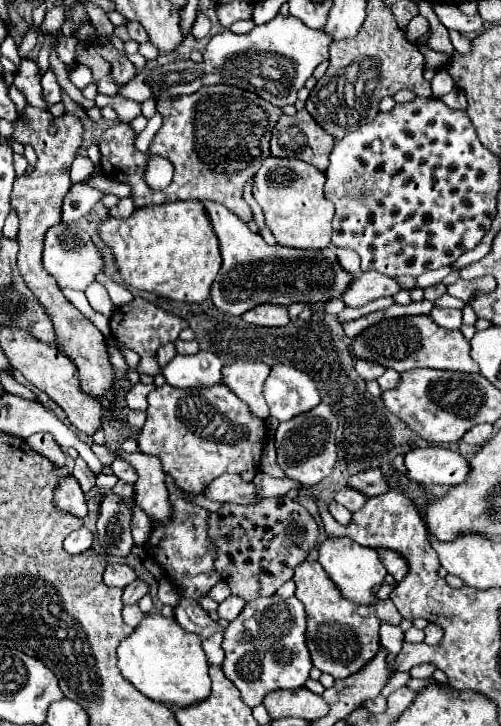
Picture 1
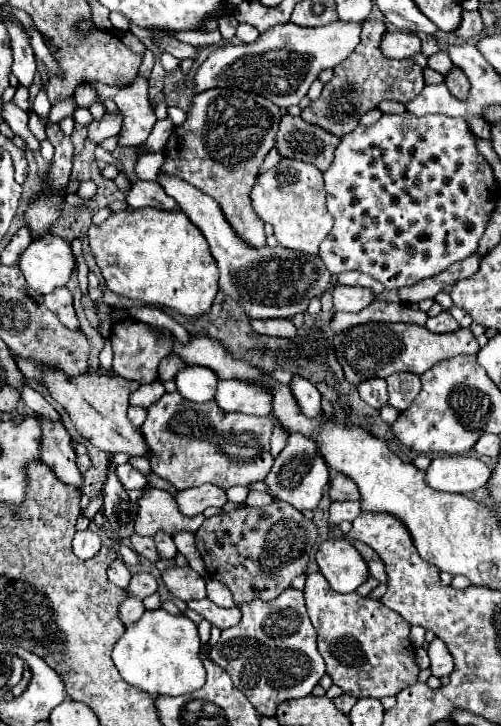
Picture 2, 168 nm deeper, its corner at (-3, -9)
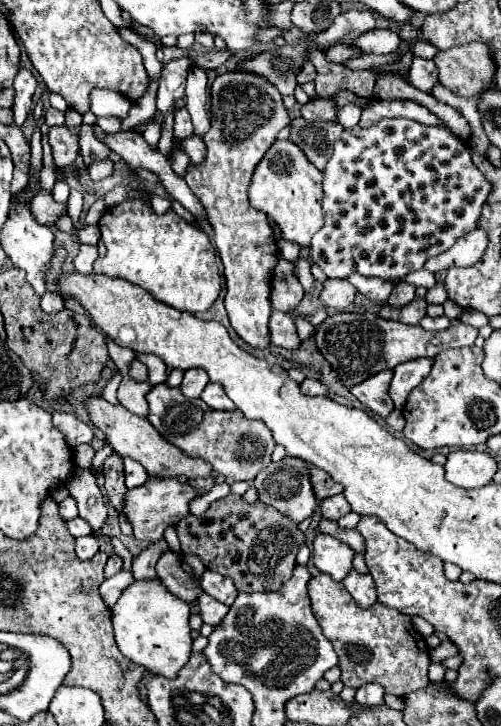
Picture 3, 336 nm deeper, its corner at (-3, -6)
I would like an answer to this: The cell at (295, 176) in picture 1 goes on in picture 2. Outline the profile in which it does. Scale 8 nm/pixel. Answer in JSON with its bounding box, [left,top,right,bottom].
[251,157,333,255]

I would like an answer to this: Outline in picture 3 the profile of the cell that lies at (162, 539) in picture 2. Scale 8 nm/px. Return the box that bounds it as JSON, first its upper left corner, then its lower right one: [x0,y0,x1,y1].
[123,478,203,542]

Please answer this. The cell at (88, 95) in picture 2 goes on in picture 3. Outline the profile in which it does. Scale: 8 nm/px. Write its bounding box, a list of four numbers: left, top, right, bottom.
[89,90,131,118]

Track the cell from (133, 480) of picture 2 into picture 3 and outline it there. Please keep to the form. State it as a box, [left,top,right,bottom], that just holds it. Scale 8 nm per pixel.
[123,458,147,488]

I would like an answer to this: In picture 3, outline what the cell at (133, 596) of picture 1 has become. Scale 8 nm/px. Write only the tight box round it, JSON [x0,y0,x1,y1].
[133,540,165,580]

